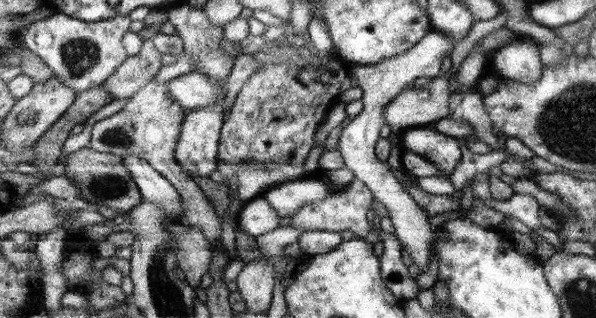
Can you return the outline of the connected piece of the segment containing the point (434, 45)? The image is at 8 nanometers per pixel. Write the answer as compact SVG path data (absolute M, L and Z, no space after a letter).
M441 31L428 32L415 47L403 54L382 60L377 64L361 65L350 64L347 69L350 74L357 78L357 84L363 95L363 109L351 122L342 128L337 149L343 157L345 168L355 173L356 179L361 180L369 188L374 200L381 202L389 210L395 237L399 240L403 250L411 255L413 262L422 273L428 265L431 253L433 253L433 236L435 219L427 216L421 207L411 199L407 190L395 178L390 171L389 165L377 158L375 152L376 142L380 139L379 130L385 126L384 110L400 92L408 88L410 83L421 76L435 78L440 75L441 62L445 56L450 55L457 40L448 37Z

